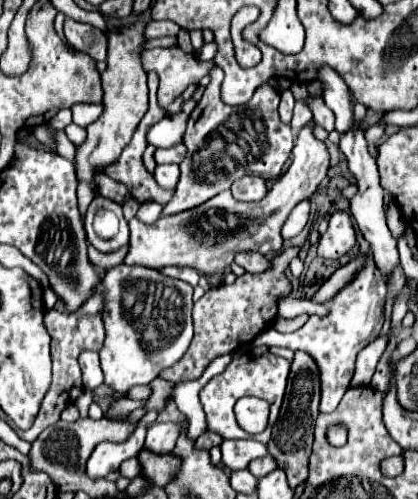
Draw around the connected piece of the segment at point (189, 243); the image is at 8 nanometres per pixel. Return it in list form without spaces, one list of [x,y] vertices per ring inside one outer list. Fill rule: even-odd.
[[[310,121],[296,137],[296,145],[292,149],[292,165],[288,171],[278,177],[272,185],[272,189],[266,193],[264,199],[254,201],[254,203],[238,203],[230,191],[222,191],[220,195],[212,197],[212,201],[206,201],[204,205],[188,211],[188,213],[178,213],[176,217],[160,217],[152,225],[140,223],[136,217],[130,221],[130,251],[124,259],[126,265],[142,265],[142,267],[152,267],[152,269],[162,269],[166,265],[188,265],[194,267],[196,271],[212,273],[208,277],[210,285],[216,285],[222,281],[224,269],[234,261],[234,255],[240,251],[258,251],[262,255],[268,253],[278,253],[282,249],[282,235],[280,229],[288,217],[288,213],[294,209],[296,203],[302,199],[308,199],[320,181],[328,173],[328,151],[322,141],[318,141],[312,135],[314,123]],[[214,209],[214,213],[234,213],[244,219],[244,225],[238,225],[234,229],[228,229],[228,233],[218,233],[212,235],[204,231],[198,221],[208,215],[208,211]]]

